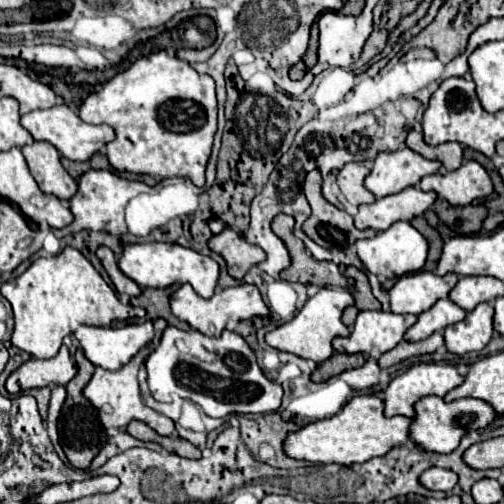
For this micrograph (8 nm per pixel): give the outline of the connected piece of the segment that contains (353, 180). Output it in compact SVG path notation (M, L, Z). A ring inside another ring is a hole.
M350 162L338 172L338 186L340 186L344 198L354 206L372 204L376 200L374 194L364 188L366 174L368 174L368 170L360 162Z

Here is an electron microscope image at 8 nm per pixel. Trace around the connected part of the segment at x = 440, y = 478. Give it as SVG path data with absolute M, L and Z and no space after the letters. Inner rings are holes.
M428 468L422 476L420 476L420 484L428 490L442 490L448 492L456 486L458 476L452 470L446 468Z

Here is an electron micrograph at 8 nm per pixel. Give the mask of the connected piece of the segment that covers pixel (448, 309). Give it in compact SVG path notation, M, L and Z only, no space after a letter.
M448 298L438 300L430 310L426 310L418 316L418 322L412 328L408 328L404 338L408 342L420 342L420 340L428 338L430 334L444 330L450 324L460 322L464 316L466 316L466 312L460 306L456 306L452 300L448 300Z

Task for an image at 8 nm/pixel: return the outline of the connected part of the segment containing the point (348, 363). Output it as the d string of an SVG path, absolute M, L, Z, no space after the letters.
M332 354L326 362L322 362L314 372L312 372L312 382L326 382L332 376L338 376L350 368L360 368L364 364L362 354Z

